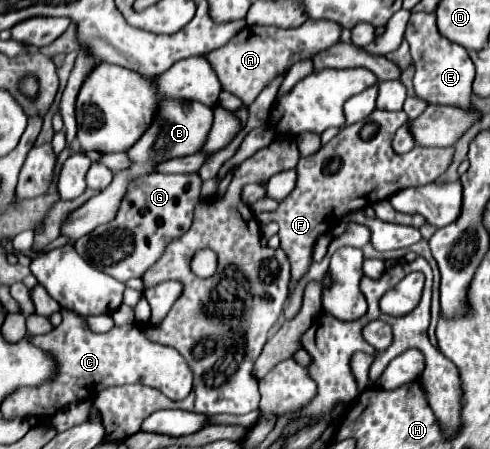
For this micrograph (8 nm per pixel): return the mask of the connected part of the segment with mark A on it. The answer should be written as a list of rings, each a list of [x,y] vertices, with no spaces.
[[[310,18],[302,26],[292,30],[282,30],[276,26],[244,26],[228,44],[212,50],[206,58],[212,62],[212,68],[216,70],[222,88],[238,96],[246,106],[250,106],[272,78],[288,70],[298,60],[312,58],[320,50],[326,50],[338,40],[340,24],[324,18]]]

